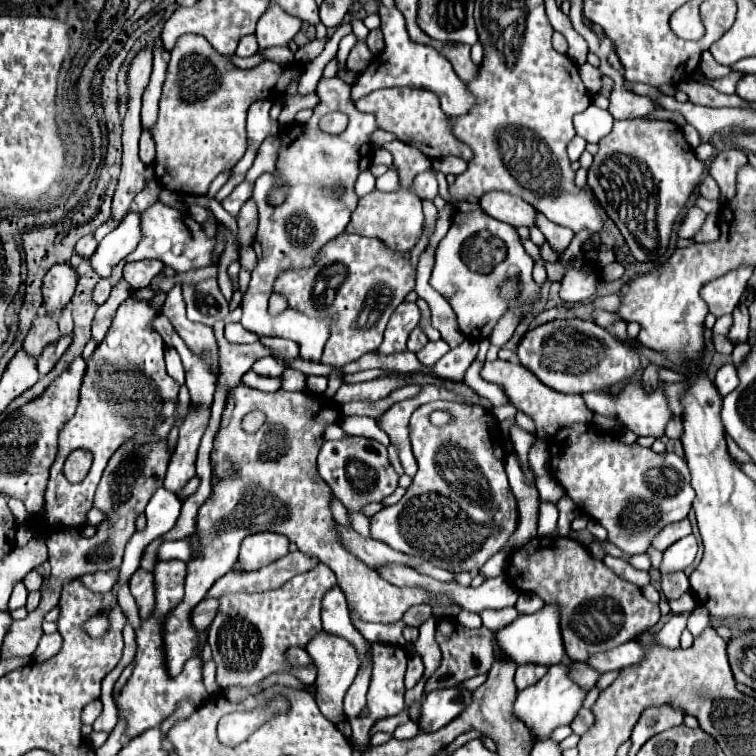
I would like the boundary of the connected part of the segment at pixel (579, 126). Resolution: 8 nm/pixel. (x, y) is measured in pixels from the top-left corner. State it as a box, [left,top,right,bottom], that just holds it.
[573,106,614,142]

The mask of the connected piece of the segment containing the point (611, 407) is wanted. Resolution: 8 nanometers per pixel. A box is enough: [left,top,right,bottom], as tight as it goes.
[583,376,671,438]

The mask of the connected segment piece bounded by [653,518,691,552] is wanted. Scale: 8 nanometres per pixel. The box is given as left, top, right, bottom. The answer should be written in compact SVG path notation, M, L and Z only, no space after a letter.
M681 520L681 522L673 522L669 526L665 526L665 530L661 530L661 534L657 534L657 538L653 538L653 546L663 552L667 550L671 544L675 544L677 540L681 540L683 536L691 534L691 524L689 520Z

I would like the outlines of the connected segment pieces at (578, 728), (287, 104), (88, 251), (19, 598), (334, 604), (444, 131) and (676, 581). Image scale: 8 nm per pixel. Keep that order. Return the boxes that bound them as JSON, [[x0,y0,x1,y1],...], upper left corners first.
[[571,708,593,734],[278,92,319,125],[75,234,97,260],[7,582,27,612],[321,586,365,664],[355,88,473,160],[661,572,689,600]]

